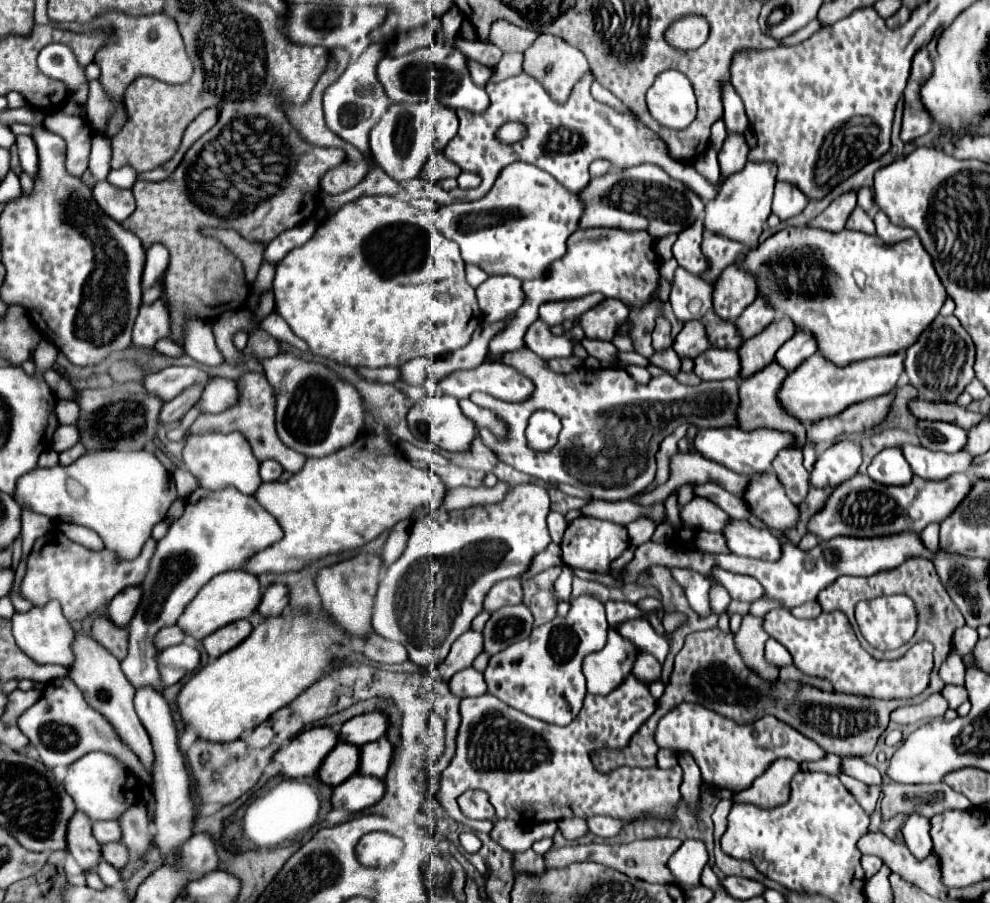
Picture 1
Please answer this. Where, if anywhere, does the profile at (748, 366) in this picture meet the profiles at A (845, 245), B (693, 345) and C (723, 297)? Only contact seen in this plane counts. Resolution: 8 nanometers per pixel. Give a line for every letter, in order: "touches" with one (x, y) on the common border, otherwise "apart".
A: touches (790, 319)
B: apart
C: apart

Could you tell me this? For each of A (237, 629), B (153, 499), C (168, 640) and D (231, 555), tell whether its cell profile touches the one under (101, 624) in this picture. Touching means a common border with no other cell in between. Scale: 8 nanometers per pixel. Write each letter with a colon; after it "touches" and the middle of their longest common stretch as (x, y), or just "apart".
A: apart
B: apart
C: apart
D: touches (127, 644)

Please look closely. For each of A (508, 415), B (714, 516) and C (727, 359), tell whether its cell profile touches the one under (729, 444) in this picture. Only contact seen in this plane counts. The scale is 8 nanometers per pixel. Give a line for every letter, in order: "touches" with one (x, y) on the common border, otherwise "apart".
A: touches (717, 427)
B: apart
C: apart

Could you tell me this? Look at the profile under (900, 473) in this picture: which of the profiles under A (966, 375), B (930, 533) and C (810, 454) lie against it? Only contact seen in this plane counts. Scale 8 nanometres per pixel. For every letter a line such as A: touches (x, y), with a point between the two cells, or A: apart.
A: apart
B: apart
C: apart

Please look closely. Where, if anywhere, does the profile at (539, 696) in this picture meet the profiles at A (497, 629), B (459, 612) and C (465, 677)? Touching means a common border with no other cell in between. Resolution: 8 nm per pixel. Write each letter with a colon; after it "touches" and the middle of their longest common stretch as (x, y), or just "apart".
A: touches (514, 643)
B: apart
C: touches (485, 682)

